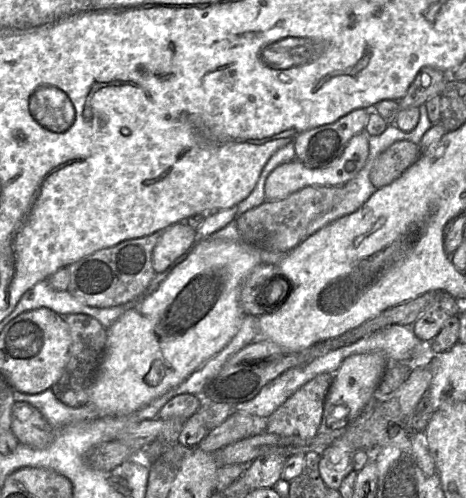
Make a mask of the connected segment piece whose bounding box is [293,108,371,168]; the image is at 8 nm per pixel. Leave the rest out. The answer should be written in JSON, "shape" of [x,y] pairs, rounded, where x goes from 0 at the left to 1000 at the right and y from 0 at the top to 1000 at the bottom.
{"shape":[[[770,217],[723,243],[678,255],[676,273],[667,261],[637,271],[629,283],[633,321],[667,337],[693,337],[725,319],[751,279],[783,265],[796,223]]]}

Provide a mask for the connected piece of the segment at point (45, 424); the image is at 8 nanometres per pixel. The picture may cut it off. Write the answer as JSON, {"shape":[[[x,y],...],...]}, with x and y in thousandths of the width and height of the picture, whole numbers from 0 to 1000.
{"shape":[[[32,807],[26,819],[24,865],[41,892],[73,902],[107,894],[120,861],[71,815],[54,807]]]}

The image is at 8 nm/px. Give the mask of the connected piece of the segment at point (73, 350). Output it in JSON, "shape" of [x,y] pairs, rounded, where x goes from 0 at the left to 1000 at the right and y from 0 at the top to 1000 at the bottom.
{"shape":[[[144,631],[131,635],[146,653],[152,673],[148,723],[131,757],[109,781],[137,813],[170,817],[191,811],[193,777],[223,717],[232,671],[230,661],[210,643],[189,633]]]}

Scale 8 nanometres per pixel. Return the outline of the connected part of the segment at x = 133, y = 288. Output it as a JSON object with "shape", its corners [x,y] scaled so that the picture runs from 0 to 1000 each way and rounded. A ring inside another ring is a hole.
{"shape":[[[343,468],[268,482],[212,502],[148,536],[146,584],[187,614],[227,618],[270,610],[313,584],[335,546],[328,538],[328,504]]]}

